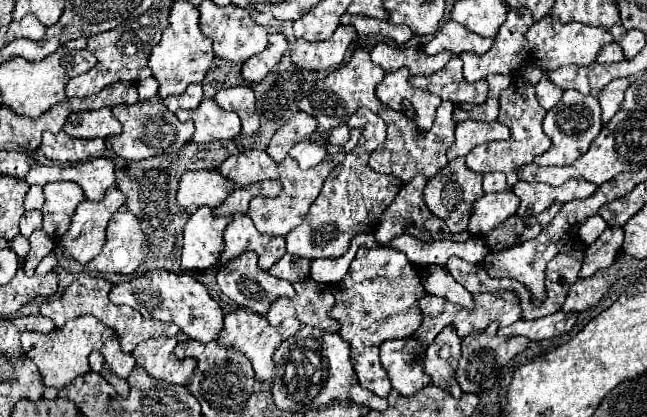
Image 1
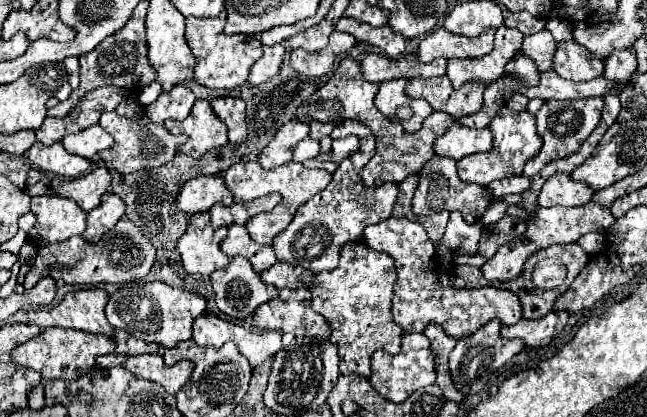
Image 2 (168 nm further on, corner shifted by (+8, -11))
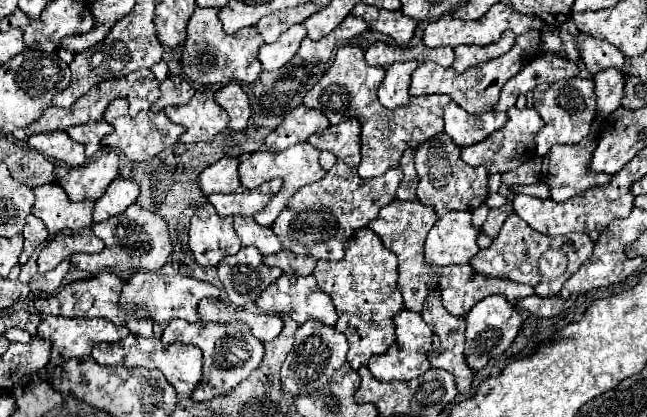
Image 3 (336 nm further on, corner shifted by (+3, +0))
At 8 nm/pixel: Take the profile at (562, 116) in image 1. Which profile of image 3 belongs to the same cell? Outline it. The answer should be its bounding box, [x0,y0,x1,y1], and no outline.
[534,78,594,156]

